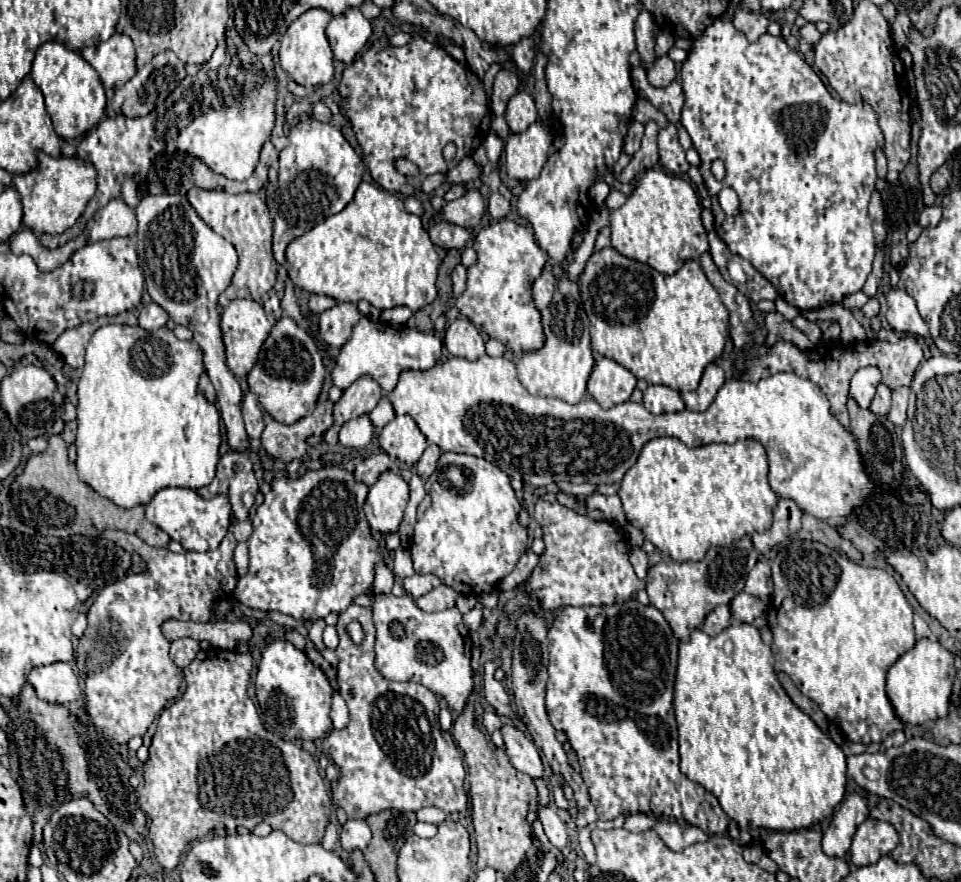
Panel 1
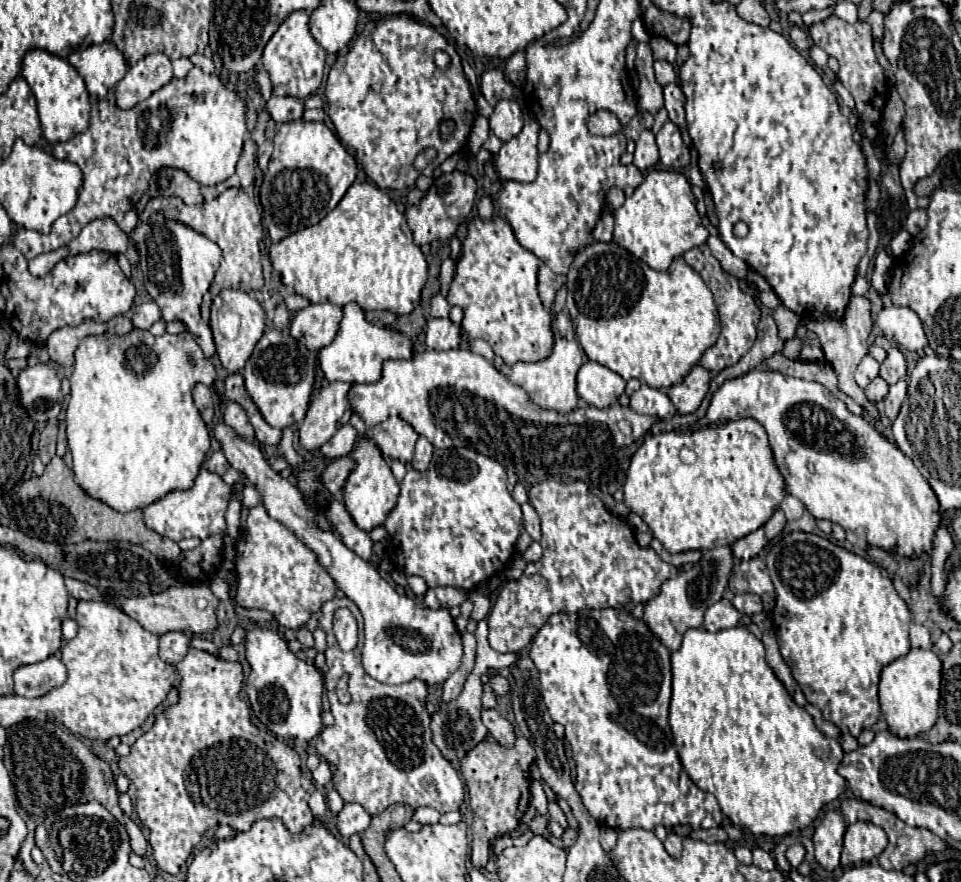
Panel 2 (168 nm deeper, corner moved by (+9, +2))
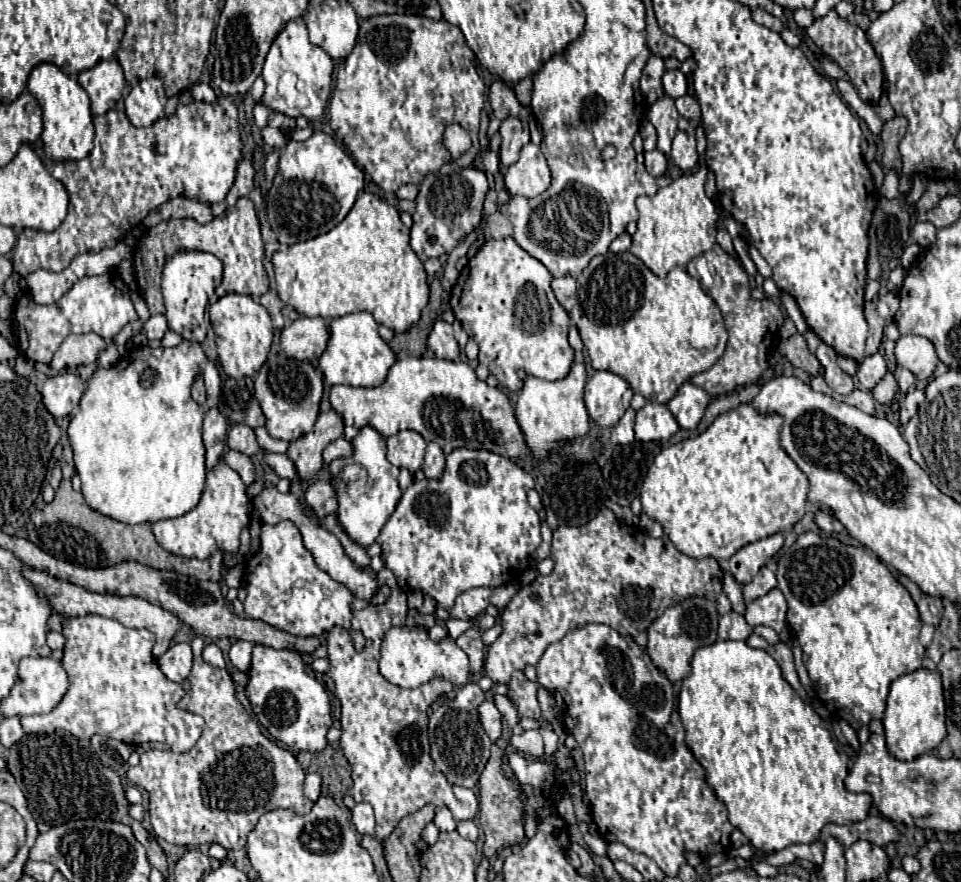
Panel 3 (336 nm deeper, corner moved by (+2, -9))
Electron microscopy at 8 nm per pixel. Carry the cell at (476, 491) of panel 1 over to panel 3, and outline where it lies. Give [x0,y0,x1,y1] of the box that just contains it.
[376,450,542,608]

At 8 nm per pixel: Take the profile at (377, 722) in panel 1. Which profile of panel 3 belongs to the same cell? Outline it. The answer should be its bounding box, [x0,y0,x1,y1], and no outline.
[326,588,478,840]

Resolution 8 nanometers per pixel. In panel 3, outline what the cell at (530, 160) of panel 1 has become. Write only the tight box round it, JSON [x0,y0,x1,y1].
[505,142,550,198]

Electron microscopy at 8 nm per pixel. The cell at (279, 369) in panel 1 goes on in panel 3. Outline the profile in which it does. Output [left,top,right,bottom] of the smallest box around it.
[254,352,322,442]

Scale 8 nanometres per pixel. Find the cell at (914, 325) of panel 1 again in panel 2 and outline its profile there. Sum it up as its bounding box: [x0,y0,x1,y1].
[877,307,927,351]

